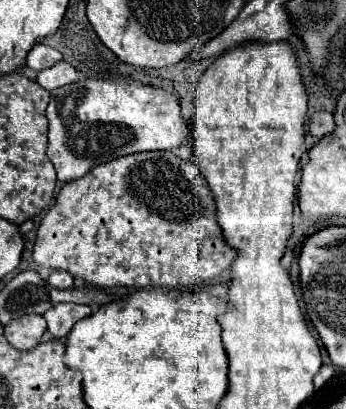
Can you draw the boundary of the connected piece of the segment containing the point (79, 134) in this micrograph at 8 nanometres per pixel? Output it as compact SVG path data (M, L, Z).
M127 75L87 77L51 91L47 107L49 147L57 179L67 183L109 159L139 151L171 151L189 139L181 103L165 89L145 85Z

